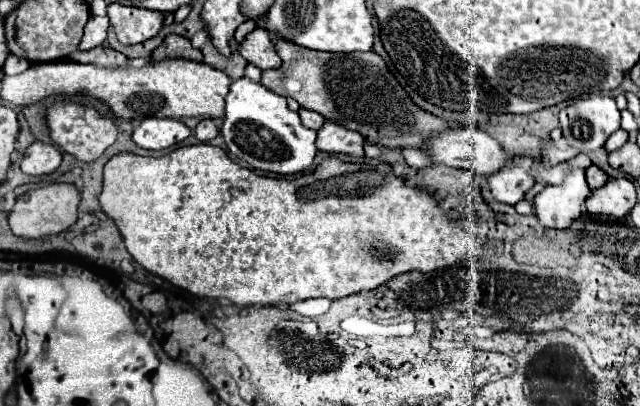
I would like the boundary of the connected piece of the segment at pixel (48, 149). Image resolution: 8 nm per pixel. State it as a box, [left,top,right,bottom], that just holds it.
[21,140,61,176]

